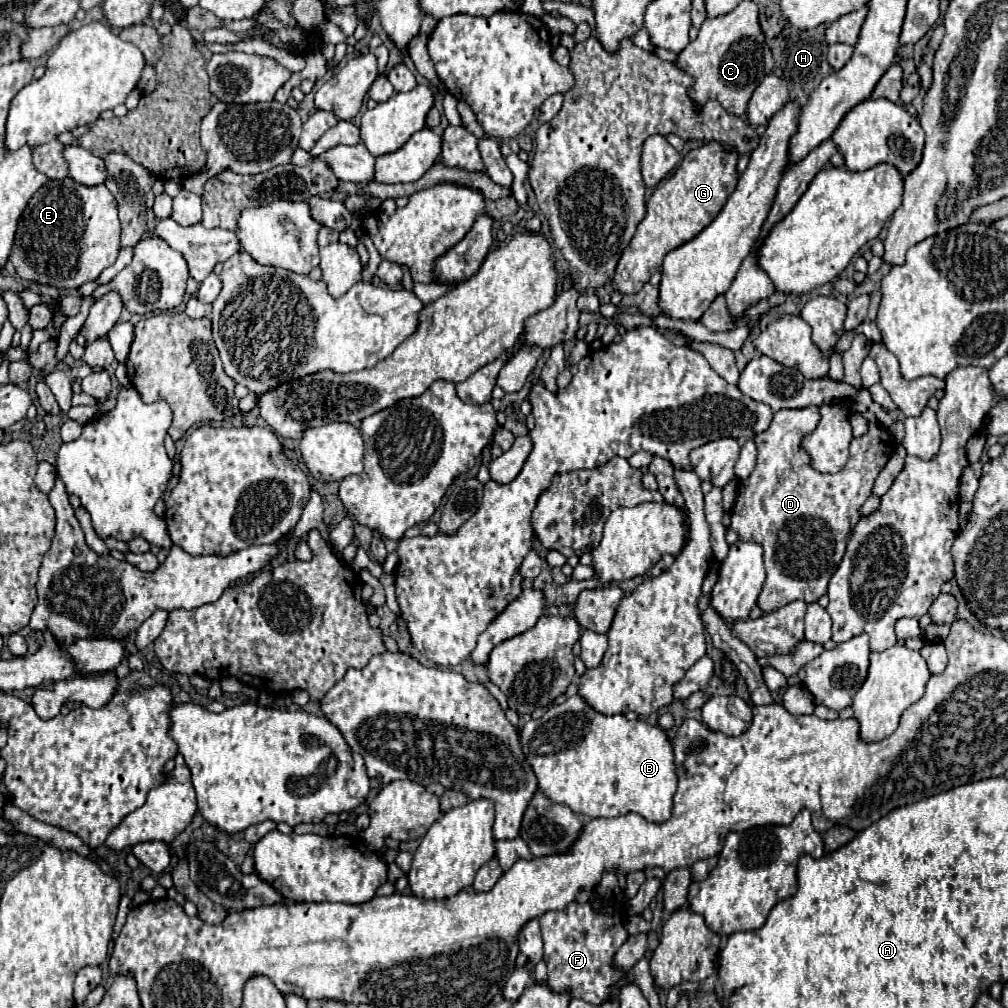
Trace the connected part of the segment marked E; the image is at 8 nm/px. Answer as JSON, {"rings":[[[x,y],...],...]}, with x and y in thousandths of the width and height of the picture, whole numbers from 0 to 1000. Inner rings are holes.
{"rings":[[[71,176],[48,180],[32,193],[18,219],[10,261],[26,279],[46,281],[58,287],[79,285],[95,279],[117,257],[119,231],[115,197],[103,182],[85,186],[71,180]]]}

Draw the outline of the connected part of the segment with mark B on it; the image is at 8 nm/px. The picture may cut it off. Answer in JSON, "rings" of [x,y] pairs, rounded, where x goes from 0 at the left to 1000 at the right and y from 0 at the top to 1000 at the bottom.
{"rings":[[[575,689],[562,693],[558,699],[548,699],[540,711],[528,713],[518,721],[518,745],[534,771],[534,783],[550,797],[563,799],[569,807],[591,811],[613,811],[633,807],[645,816],[661,816],[667,811],[667,791],[673,771],[667,747],[667,737],[661,725],[641,715],[625,715],[619,709],[597,709],[587,703]]]}

